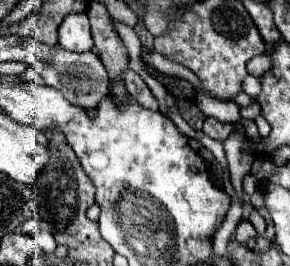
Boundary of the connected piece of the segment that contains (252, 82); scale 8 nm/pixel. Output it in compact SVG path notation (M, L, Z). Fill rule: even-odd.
M247 75L247 77L245 77L245 81L243 81L243 89L245 89L245 93L247 93L247 95L251 95L253 99L257 99L257 97L259 97L259 93L261 93L261 83L259 83L259 79L257 79L257 77Z

